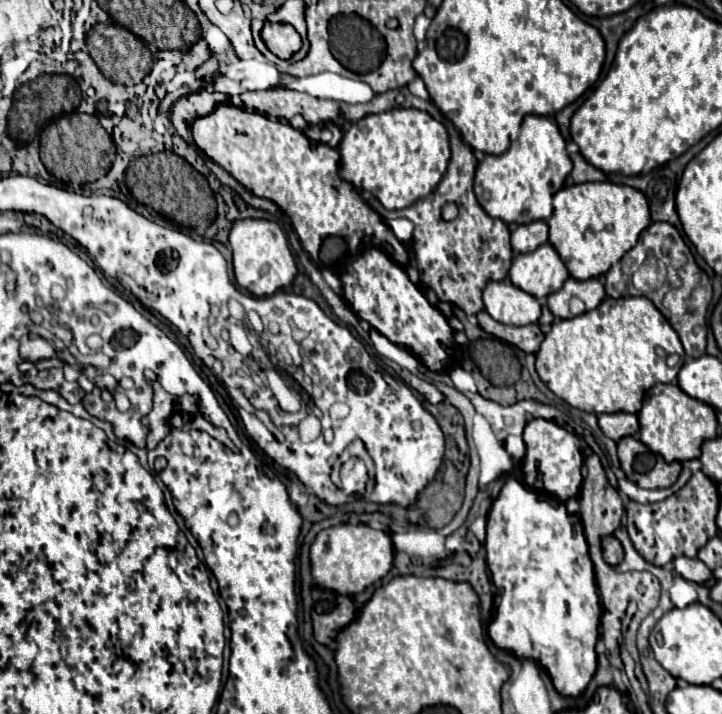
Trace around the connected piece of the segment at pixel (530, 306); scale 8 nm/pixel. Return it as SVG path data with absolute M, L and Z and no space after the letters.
M491 281L483 289L483 303L495 321L511 327L537 323L541 315L539 301L511 281Z

